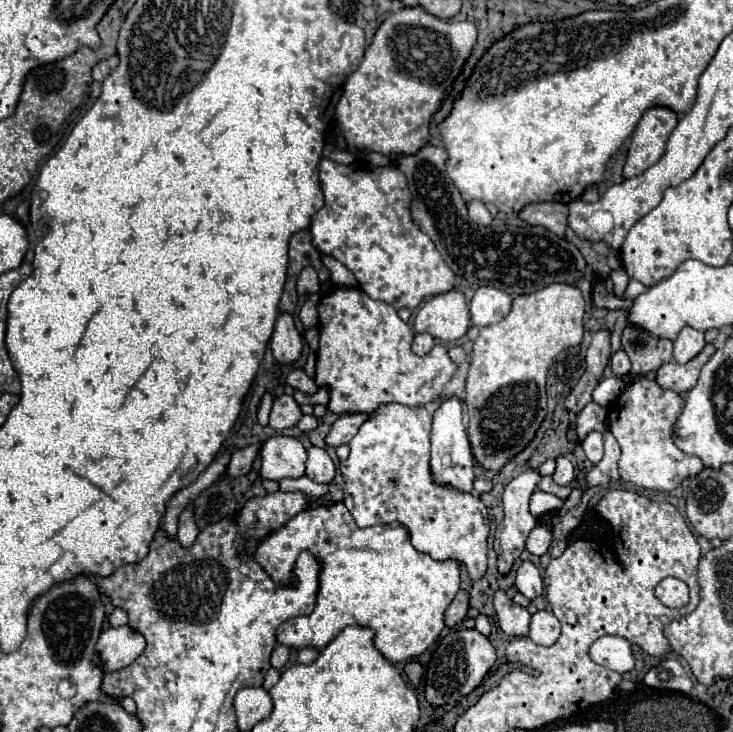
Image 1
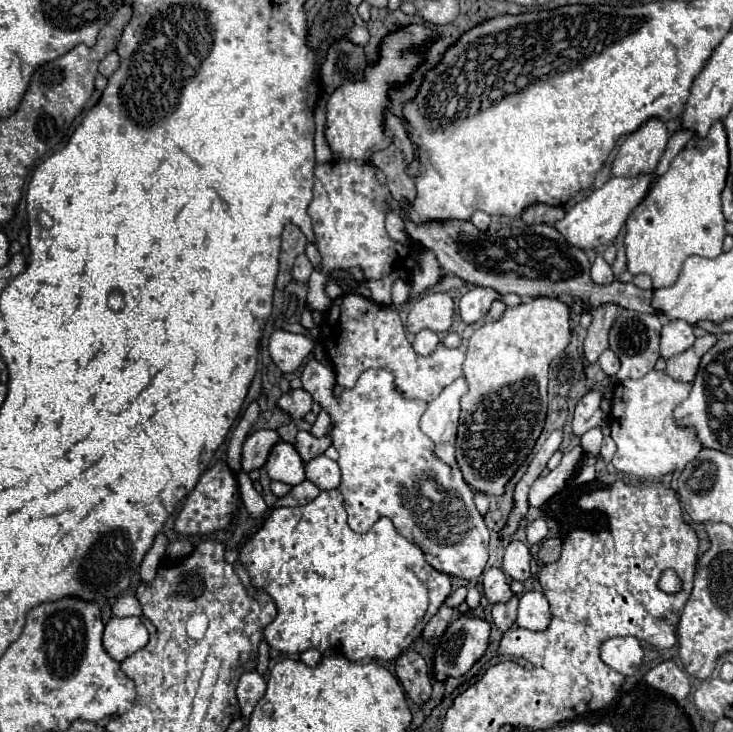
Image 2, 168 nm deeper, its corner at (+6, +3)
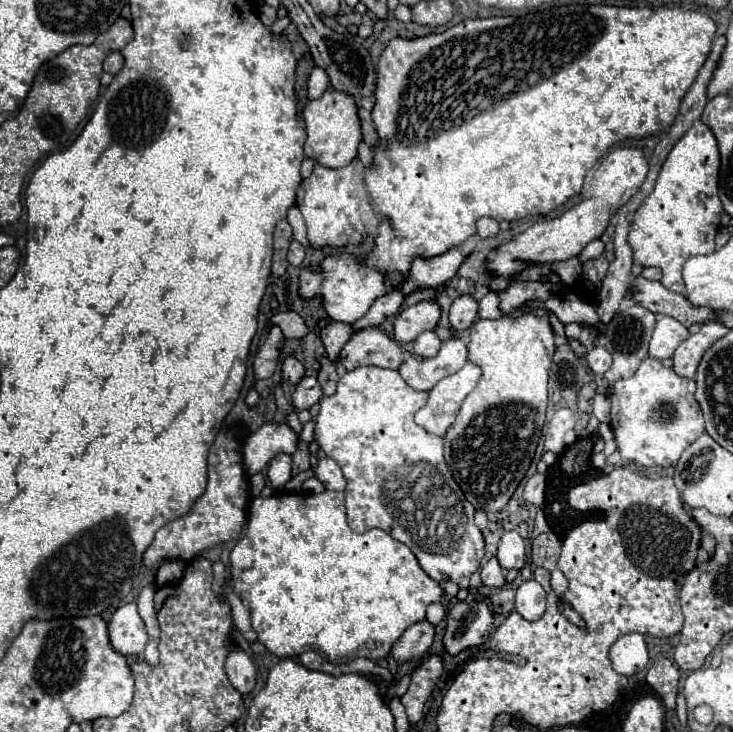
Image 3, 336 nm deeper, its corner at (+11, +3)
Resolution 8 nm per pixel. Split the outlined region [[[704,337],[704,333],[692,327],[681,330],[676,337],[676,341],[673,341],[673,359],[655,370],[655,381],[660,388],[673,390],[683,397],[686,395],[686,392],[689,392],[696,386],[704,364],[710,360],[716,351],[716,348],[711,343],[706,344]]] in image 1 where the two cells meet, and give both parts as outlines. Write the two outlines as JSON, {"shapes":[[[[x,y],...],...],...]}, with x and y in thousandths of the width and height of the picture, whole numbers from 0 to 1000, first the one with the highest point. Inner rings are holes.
{"shapes":[[[[937,447],[929,451],[928,456],[918,466],[918,490],[925,497],[936,497],[952,486],[965,471],[960,466],[960,455]]],[[[967,469],[952,486],[936,497],[925,497],[917,490],[894,505],[894,520],[900,530],[918,533],[932,542],[950,527],[960,497],[969,492],[975,480],[977,475]]]]}

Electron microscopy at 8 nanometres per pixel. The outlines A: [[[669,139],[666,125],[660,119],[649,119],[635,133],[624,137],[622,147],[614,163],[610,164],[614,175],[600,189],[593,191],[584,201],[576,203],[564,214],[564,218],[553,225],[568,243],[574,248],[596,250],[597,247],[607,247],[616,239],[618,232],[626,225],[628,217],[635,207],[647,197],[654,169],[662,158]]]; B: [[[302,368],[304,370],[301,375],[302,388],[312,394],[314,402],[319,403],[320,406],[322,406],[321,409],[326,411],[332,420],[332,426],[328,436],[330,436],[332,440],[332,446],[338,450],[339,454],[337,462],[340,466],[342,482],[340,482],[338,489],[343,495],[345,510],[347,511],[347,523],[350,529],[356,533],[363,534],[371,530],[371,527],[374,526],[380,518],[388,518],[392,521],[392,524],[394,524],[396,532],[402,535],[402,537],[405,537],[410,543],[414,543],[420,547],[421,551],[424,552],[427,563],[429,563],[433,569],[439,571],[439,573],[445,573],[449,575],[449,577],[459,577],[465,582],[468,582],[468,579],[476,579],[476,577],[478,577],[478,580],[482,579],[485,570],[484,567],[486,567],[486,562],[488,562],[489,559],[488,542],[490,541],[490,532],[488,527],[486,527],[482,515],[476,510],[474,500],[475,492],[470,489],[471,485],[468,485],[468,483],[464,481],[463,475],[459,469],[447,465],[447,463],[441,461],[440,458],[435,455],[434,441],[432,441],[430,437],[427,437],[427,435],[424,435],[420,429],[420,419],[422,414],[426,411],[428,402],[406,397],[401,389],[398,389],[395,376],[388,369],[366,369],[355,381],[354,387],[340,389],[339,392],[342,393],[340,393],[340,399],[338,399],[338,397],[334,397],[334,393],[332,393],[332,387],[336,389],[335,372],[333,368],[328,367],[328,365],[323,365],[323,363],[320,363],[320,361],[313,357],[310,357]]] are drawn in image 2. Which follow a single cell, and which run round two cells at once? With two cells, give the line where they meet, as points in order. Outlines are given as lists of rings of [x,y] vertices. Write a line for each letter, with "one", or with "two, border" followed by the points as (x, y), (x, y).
A: two, border (651, 174), (641, 173), (630, 177), (614, 177)
B: one

